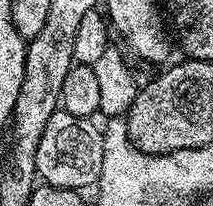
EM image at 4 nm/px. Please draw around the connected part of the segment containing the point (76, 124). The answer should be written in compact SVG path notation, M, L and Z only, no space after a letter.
M57 107L54 115L46 122L46 131L42 131L42 139L36 152L36 171L39 180L45 185L53 185L59 189L87 190L87 185L95 186L102 171L102 151L104 135L95 120L70 115Z

